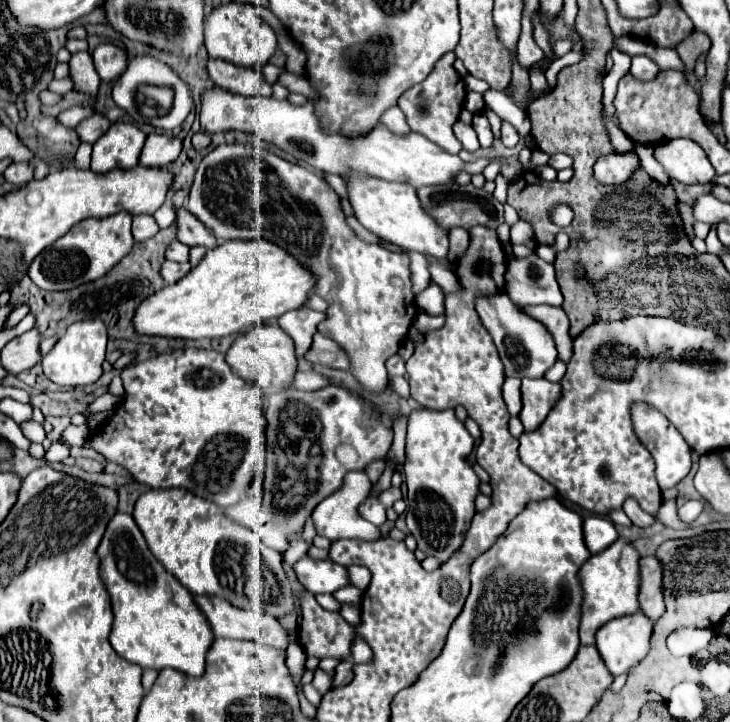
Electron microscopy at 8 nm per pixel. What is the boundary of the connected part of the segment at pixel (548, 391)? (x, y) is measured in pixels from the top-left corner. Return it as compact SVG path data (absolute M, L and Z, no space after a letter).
M527 378L523 380L523 410L519 414L519 420L523 422L525 432L533 432L533 428L539 428L539 424L543 424L555 400L559 398L559 390L561 386L555 382Z

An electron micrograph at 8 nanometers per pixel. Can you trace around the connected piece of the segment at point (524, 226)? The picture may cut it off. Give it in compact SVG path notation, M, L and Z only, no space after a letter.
M519 220L519 222L511 228L511 232L513 232L513 240L523 240L523 244L535 244L535 240L533 240L533 230L531 230L531 226L529 226L527 222Z

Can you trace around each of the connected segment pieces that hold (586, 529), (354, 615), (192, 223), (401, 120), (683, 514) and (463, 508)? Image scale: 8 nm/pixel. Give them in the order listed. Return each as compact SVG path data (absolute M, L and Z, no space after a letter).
M587 516L583 518L583 536L591 554L599 554L617 540L617 530L611 520L605 516Z
M347 604L341 606L341 616L343 616L351 626L357 626L357 624L361 622L361 614L359 614L359 610L353 608L353 606L347 606Z
M185 208L177 210L177 224L179 224L179 242L183 242L185 246L193 248L193 246L205 246L205 248L215 248L217 246L217 238L211 234L211 230L207 230L195 216L191 216L191 212L187 212Z
M393 106L389 108L383 116L381 116L381 122L393 132L393 134L399 134L399 136L405 136L409 132L409 124L401 112L399 106Z
M689 500L678 508L678 516L682 522L693 522L701 514L701 510L703 510L703 502Z
M417 410L407 420L407 460L403 466L407 484L405 522L417 540L417 548L427 556L439 558L441 564L461 548L475 516L475 496L481 480L469 462L473 446L473 436L455 418L453 410Z

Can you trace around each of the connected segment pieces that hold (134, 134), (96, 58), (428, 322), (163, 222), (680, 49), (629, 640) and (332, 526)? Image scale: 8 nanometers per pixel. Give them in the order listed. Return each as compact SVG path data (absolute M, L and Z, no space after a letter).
M115 122L93 146L91 170L107 172L113 168L133 168L139 162L145 134L135 124Z
M99 44L93 52L93 62L99 78L103 82L111 82L127 68L127 54L115 44Z
M419 312L415 316L415 322L413 326L417 326L419 330L425 330L425 332L431 332L431 330L437 330L445 324L445 316L429 316L425 312Z
M163 204L155 214L153 218L157 220L159 228L169 228L169 224L175 220L175 210L171 208L171 204Z
M693 32L689 38L685 38L679 46L677 46L677 54L681 56L681 60L687 64L687 66L695 66L695 60L701 56L701 54L707 54L709 52L709 36L703 34L703 32Z
M643 612L619 616L597 632L597 650L613 676L625 674L649 654L653 620Z
M349 472L343 478L343 486L315 506L313 522L315 522L317 534L325 536L329 540L341 540L341 538L355 538L355 540L367 540L367 542L377 540L381 536L379 528L369 524L367 520L363 520L357 512L359 504L363 502L363 496L367 496L369 490L371 490L371 482L369 482L369 478L365 478L365 472Z

